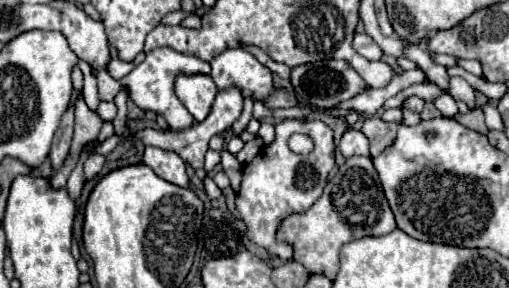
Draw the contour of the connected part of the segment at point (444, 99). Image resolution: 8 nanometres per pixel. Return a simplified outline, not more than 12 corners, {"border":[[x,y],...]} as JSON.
{"border":[[450,94],[434,98],[434,106],[448,118],[458,114]]}

